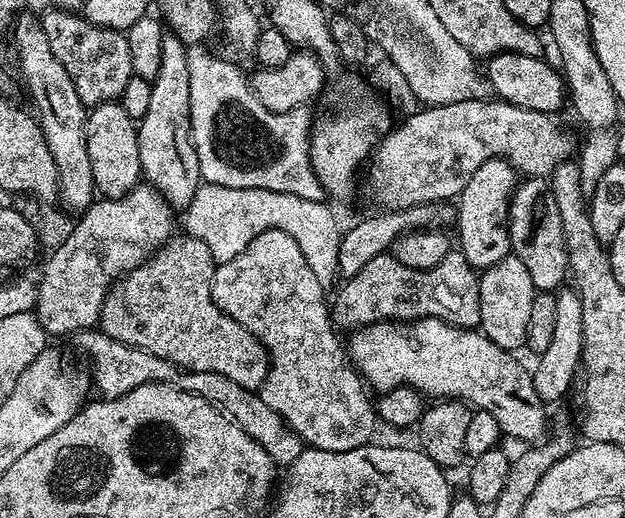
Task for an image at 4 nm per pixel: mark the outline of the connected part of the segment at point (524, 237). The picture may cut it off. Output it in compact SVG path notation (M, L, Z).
M526 177L515 186L510 199L509 225L511 252L524 261L524 269L528 269L532 277L535 292L557 292L568 279L566 234L560 221L560 209L556 209L556 197L545 178Z

